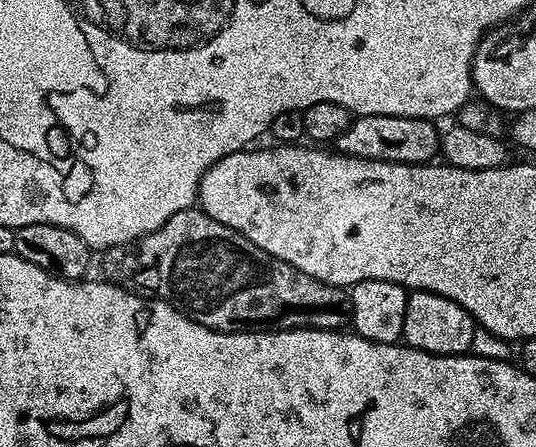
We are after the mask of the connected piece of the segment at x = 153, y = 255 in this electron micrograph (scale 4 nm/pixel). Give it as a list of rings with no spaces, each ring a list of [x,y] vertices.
[[[196,206],[175,213],[175,217],[171,217],[166,223],[159,225],[159,229],[141,236],[134,242],[104,248],[102,255],[105,256],[101,259],[101,267],[105,270],[104,278],[108,282],[122,287],[124,291],[142,295],[145,299],[161,299],[164,303],[171,303],[174,307],[184,311],[190,319],[195,320],[199,325],[212,327],[215,331],[294,331],[297,327],[316,327],[318,331],[332,331],[344,328],[344,323],[346,326],[351,319],[349,291],[346,288],[324,283],[315,277],[307,277],[307,273],[295,269],[287,261],[279,261],[279,257],[271,257],[271,253],[267,253],[263,249],[259,249],[259,245],[247,241],[247,237],[235,233],[235,229],[207,217],[205,212]]]

